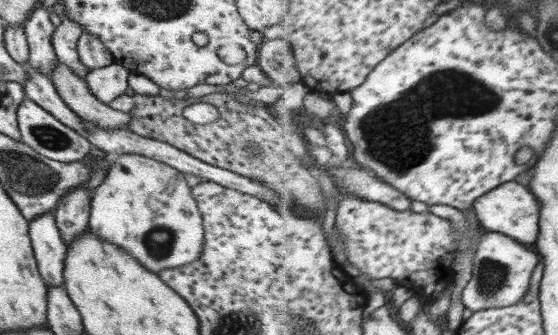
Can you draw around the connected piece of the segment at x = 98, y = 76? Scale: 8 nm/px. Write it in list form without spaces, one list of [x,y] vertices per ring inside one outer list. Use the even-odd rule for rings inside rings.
[[[118,63],[108,64],[102,68],[92,68],[83,78],[86,88],[104,104],[126,92],[128,75],[131,72]]]

